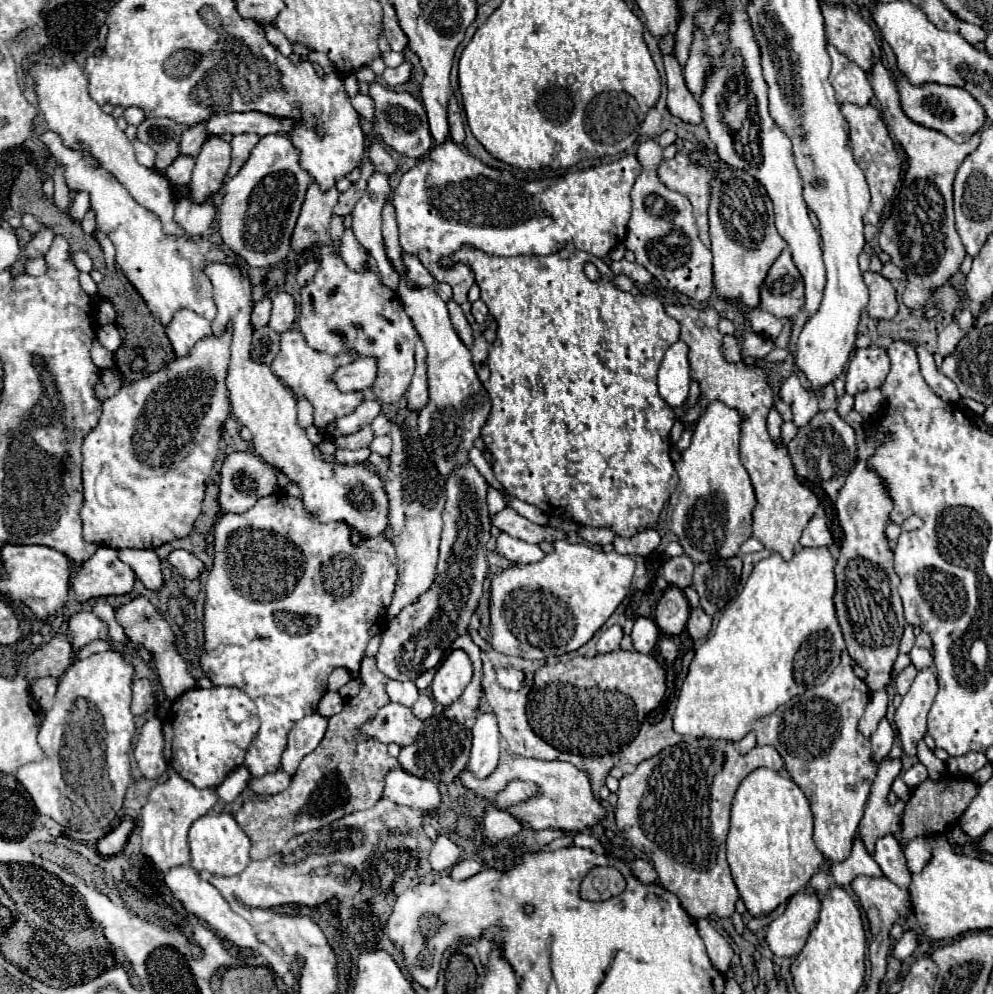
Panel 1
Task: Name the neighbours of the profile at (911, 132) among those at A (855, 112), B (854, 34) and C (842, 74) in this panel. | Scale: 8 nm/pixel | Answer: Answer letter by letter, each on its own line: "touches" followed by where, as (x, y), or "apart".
A: touches (885, 123)
B: touches (873, 66)
C: touches (871, 86)

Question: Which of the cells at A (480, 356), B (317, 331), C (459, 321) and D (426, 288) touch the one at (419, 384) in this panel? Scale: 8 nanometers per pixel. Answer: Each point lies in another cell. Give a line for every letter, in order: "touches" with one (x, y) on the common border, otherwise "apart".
A: apart
B: touches (414, 367)
C: apart
D: touches (426, 372)

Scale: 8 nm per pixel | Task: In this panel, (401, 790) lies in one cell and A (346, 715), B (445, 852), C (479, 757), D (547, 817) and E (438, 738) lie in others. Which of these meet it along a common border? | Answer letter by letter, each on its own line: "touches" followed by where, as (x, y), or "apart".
A: touches (385, 777)
B: apart
C: apart
D: apart
E: touches (417, 775)

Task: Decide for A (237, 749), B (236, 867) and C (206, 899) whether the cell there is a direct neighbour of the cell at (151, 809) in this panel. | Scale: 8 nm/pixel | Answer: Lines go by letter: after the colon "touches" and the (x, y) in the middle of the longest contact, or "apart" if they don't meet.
A: touches (188, 780)
B: touches (188, 832)
C: touches (179, 865)

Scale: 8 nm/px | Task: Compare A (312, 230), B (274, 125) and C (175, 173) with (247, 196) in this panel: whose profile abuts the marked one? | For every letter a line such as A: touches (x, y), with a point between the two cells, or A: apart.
A: touches (298, 214)
B: touches (273, 133)
C: apart

